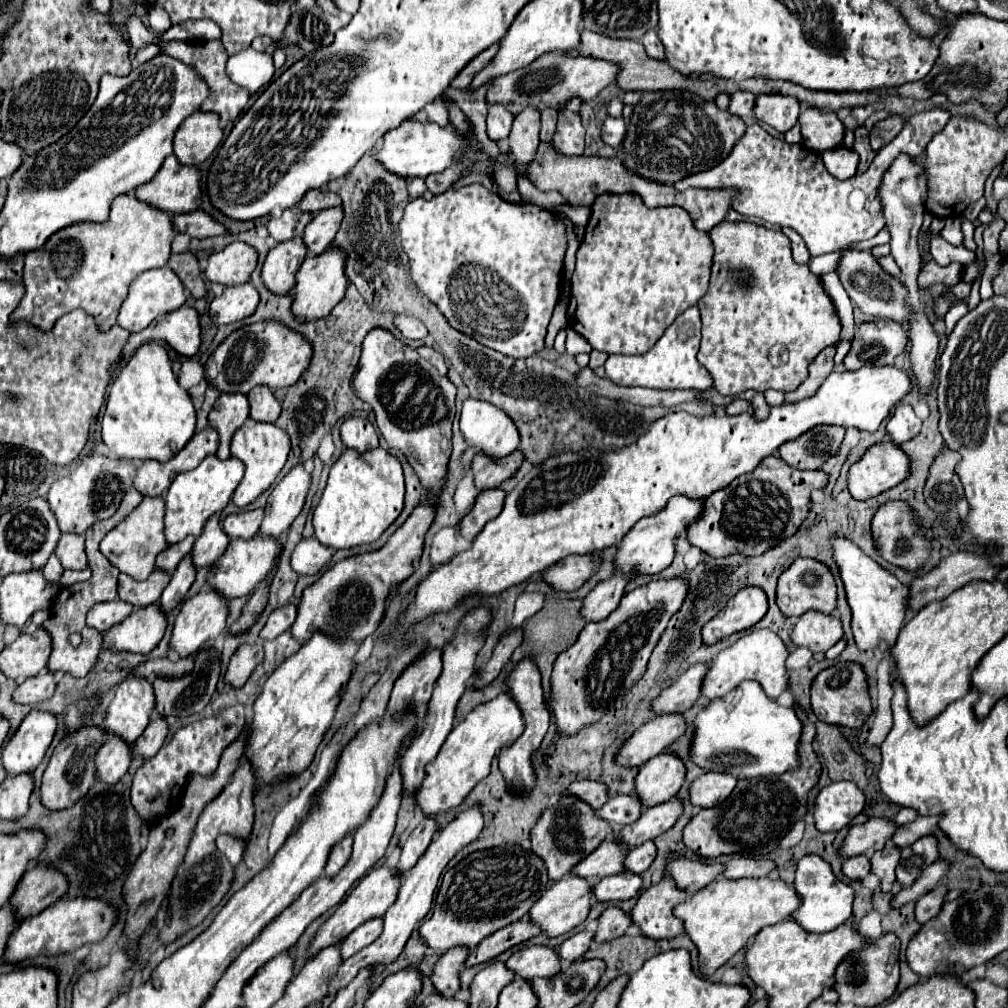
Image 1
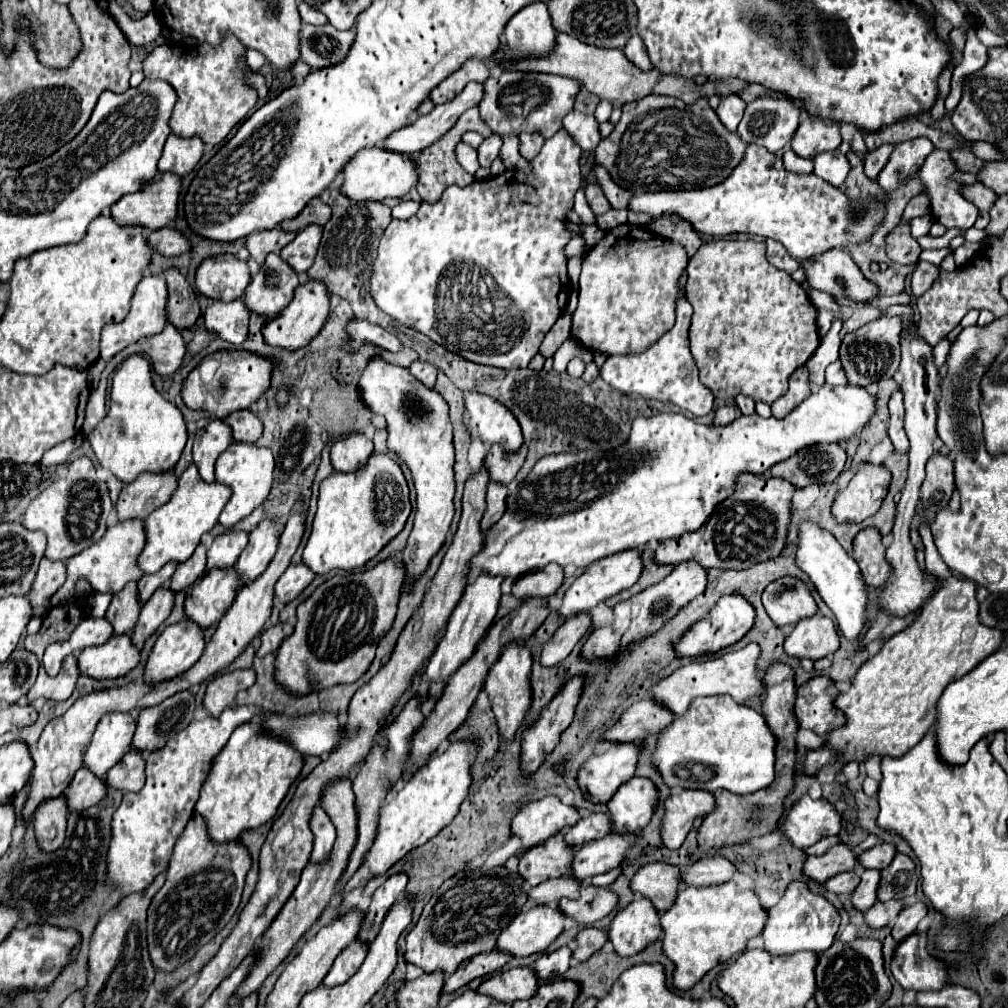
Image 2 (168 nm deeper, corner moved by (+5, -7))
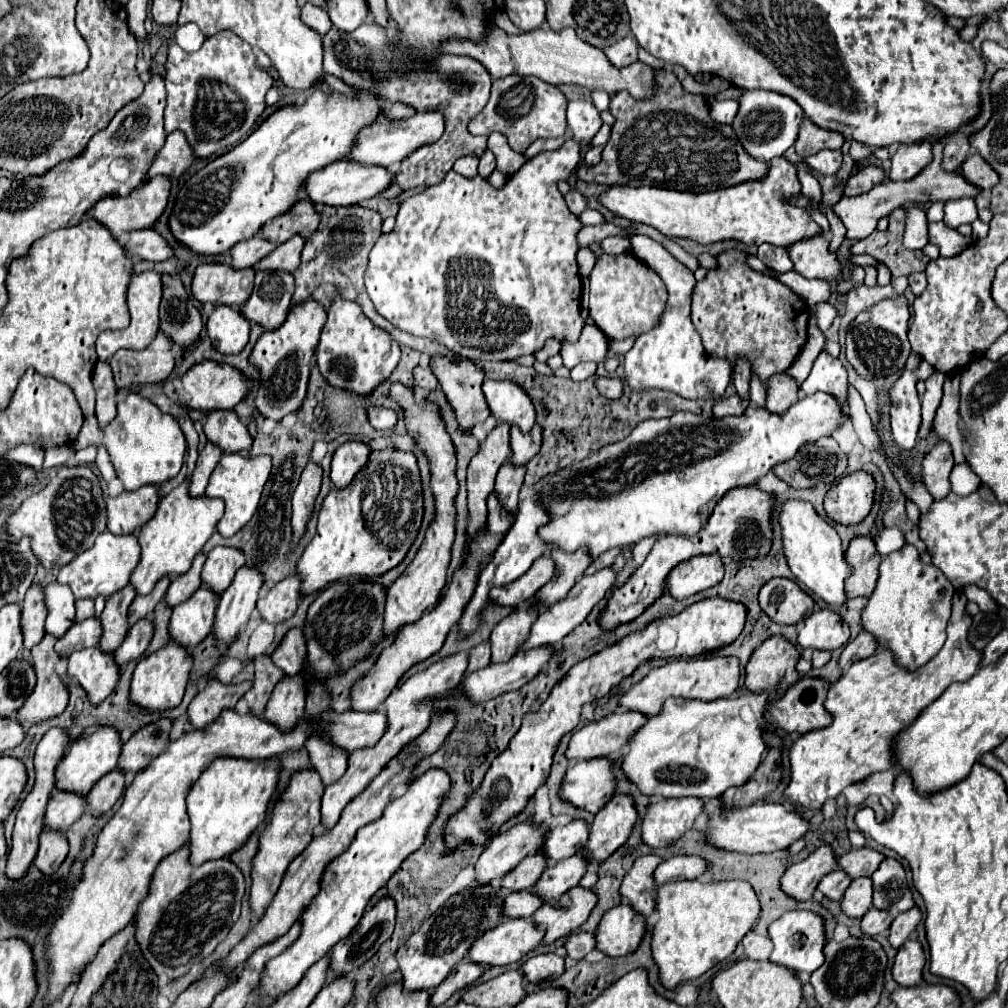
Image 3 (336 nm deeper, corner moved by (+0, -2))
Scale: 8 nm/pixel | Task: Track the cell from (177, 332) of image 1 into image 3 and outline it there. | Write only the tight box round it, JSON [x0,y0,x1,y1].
[107,333,175,389]

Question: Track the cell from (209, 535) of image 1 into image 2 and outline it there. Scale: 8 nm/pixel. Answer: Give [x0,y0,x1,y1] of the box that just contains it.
[170,544,206,592]

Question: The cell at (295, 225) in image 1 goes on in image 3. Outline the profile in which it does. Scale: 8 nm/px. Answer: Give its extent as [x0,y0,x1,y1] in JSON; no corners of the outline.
[231,235,277,269]

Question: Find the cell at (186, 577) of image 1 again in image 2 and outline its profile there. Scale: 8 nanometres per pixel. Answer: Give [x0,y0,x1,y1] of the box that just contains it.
[132,586,174,646]

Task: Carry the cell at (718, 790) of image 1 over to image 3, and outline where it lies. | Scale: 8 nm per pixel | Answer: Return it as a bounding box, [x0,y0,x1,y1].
[641,797,703,847]

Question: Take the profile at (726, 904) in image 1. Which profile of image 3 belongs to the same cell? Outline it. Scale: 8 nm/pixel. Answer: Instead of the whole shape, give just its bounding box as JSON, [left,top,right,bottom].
[651,881,759,989]

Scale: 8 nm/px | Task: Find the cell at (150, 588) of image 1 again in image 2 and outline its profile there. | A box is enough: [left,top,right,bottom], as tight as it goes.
[106,582,142,634]

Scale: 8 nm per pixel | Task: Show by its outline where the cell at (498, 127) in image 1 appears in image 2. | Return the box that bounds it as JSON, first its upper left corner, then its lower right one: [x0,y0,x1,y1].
[478,134,502,168]

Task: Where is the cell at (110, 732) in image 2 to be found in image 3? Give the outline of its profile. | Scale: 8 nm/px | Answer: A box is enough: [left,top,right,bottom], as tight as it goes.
[55,727,121,795]

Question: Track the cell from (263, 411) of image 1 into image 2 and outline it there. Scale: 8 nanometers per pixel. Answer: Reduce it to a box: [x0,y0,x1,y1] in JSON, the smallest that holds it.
[226,410,262,442]

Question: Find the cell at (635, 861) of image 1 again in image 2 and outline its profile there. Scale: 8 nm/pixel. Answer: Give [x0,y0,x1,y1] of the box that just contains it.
[592,866,622,888]

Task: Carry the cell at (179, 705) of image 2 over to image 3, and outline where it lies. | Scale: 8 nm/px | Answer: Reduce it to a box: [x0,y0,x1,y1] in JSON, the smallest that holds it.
[117,719,173,773]

